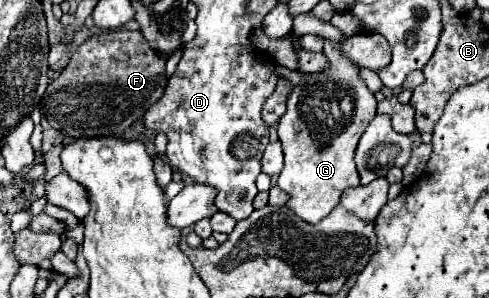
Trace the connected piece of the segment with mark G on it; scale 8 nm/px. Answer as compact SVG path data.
M326 40L324 54L330 60L328 70L308 74L304 82L292 90L288 98L288 110L278 122L278 136L284 150L284 168L278 176L278 186L290 196L286 206L308 224L318 224L322 218L326 218L338 206L340 194L346 188L354 188L360 184L360 176L354 164L354 150L362 132L376 116L376 104L378 104L374 94L358 78L358 66L340 54L336 42Z

